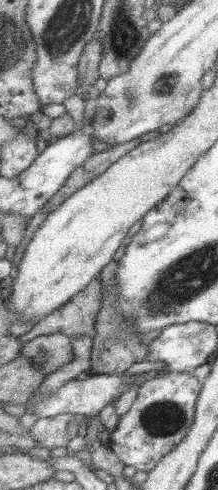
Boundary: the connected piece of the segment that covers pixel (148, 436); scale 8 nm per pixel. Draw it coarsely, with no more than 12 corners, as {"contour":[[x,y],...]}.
{"contour":[[186,372],[144,381],[109,448],[149,473],[189,434],[202,388]]}

